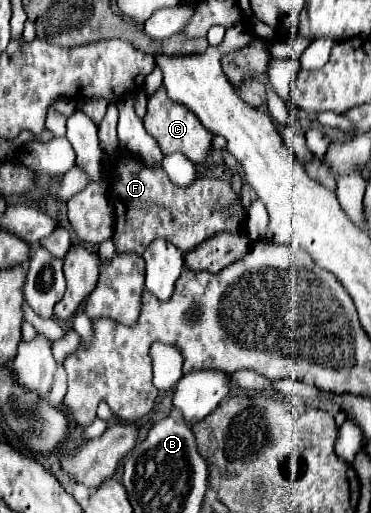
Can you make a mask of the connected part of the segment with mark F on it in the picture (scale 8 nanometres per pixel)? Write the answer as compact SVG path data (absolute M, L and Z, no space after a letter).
M118 156L114 158L112 166L114 180L108 196L111 197L116 216L114 244L118 252L142 254L144 248L148 248L156 238L164 238L176 248L188 252L216 232L234 230L226 228L224 206L236 204L238 196L227 181L197 178L192 186L180 188L168 180L162 168L146 168L132 156Z

